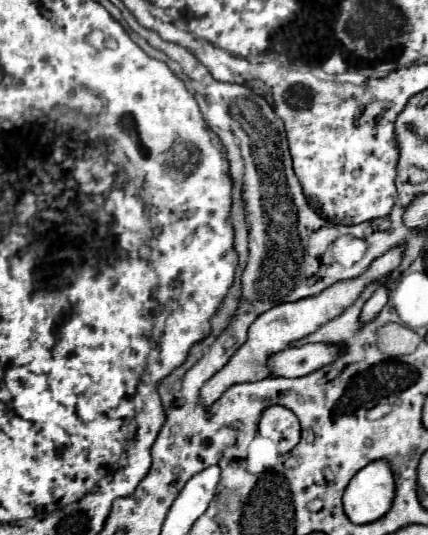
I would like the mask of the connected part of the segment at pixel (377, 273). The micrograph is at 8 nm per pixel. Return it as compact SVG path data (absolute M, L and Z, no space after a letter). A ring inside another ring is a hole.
M394 248L390 250L388 254L384 254L382 258L374 260L368 274L360 276L360 278L354 278L354 280L348 280L348 282L340 282L336 286L330 286L328 290L324 290L322 294L314 296L314 298L304 298L304 300L298 300L298 302L292 302L292 304L278 304L274 308L270 308L268 312L260 314L250 330L248 330L248 340L244 342L244 346L240 346L240 350L230 358L230 362L218 372L214 374L200 390L200 398L198 398L198 404L200 408L204 410L210 410L210 406L222 396L222 392L226 388L230 388L232 384L238 384L238 382L254 382L254 380L262 380L268 376L268 370L266 370L266 358L284 350L290 342L294 340L300 340L312 332L316 332L324 322L336 318L346 306L350 306L358 296L360 296L360 290L372 282L372 280L380 280L382 276L390 274L392 270L398 268L400 264L400 256L402 256L402 248Z

